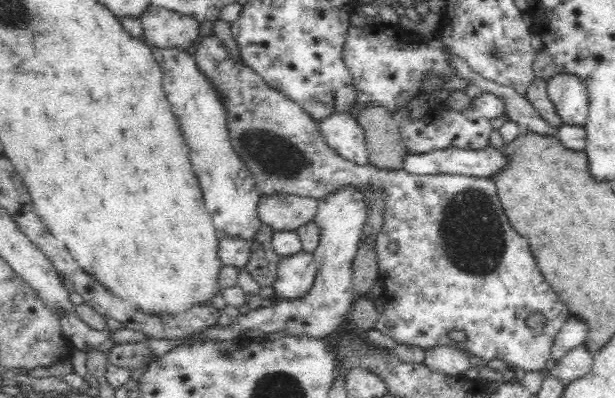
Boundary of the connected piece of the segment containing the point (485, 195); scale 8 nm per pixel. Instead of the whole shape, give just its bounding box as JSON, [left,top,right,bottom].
[193,33,572,371]

